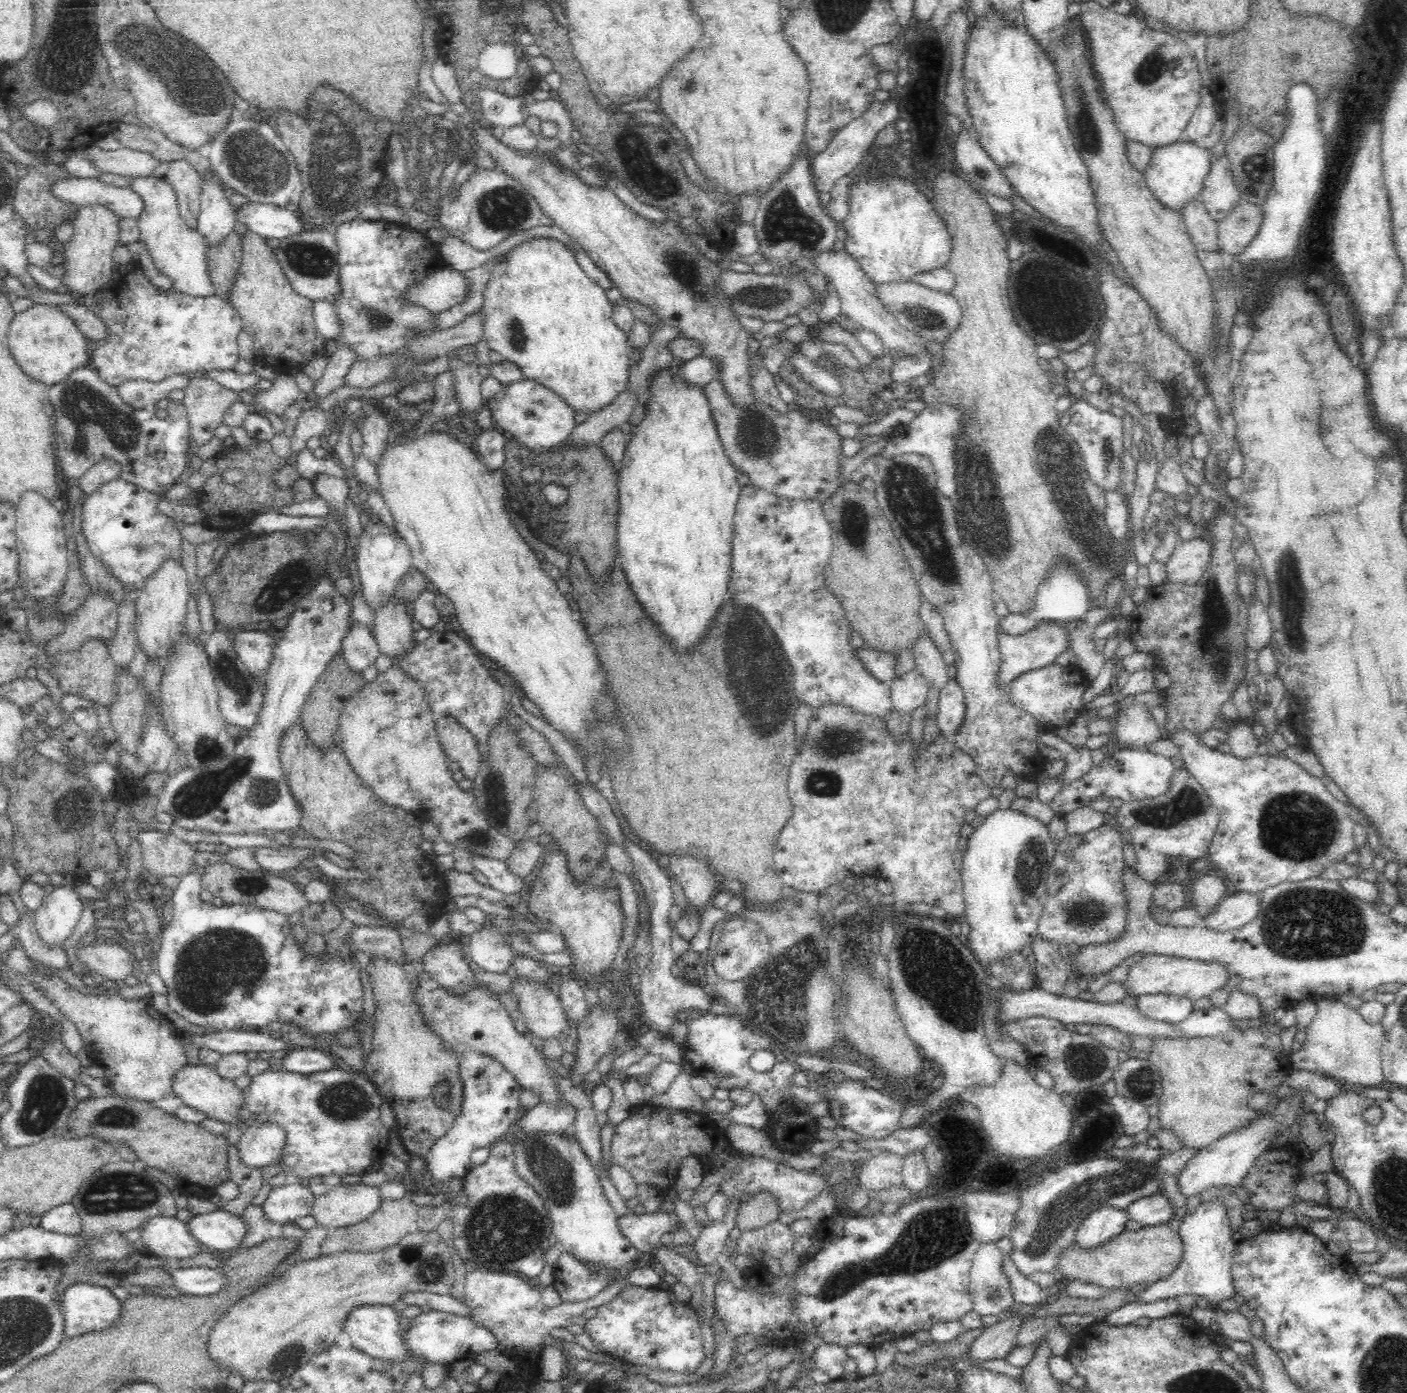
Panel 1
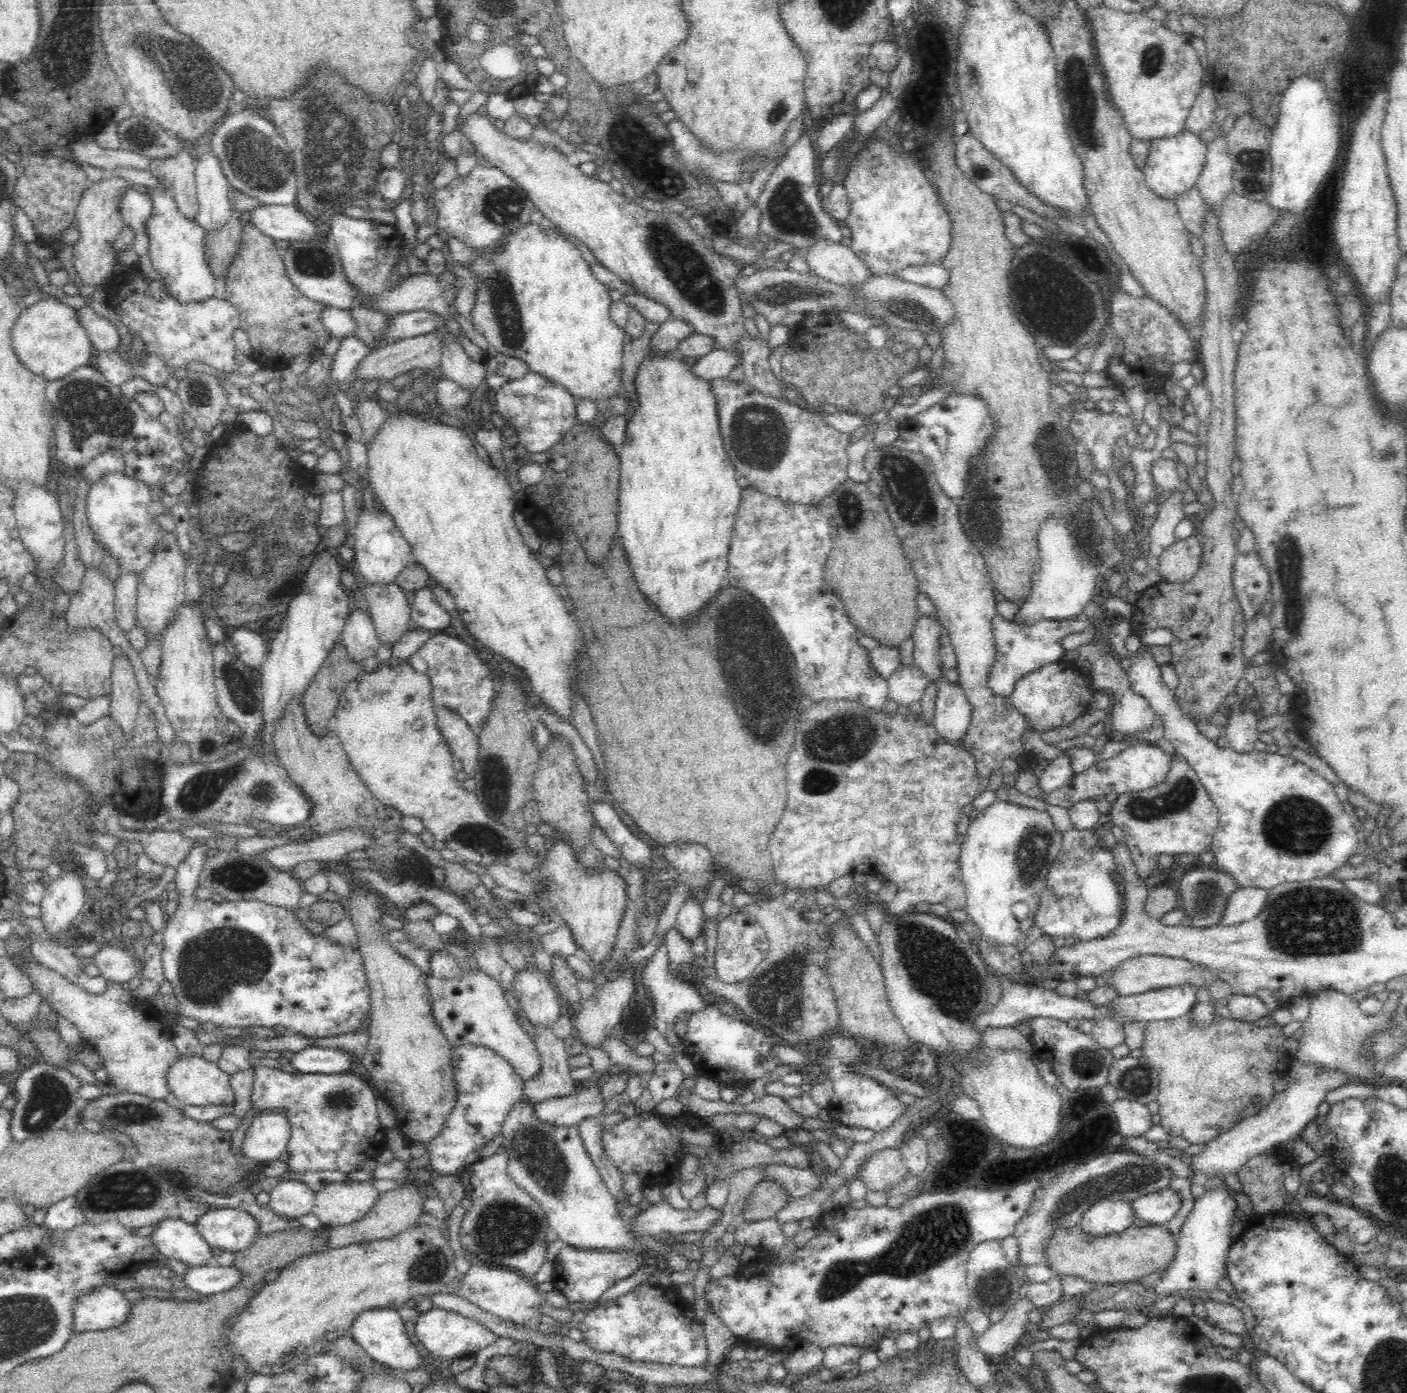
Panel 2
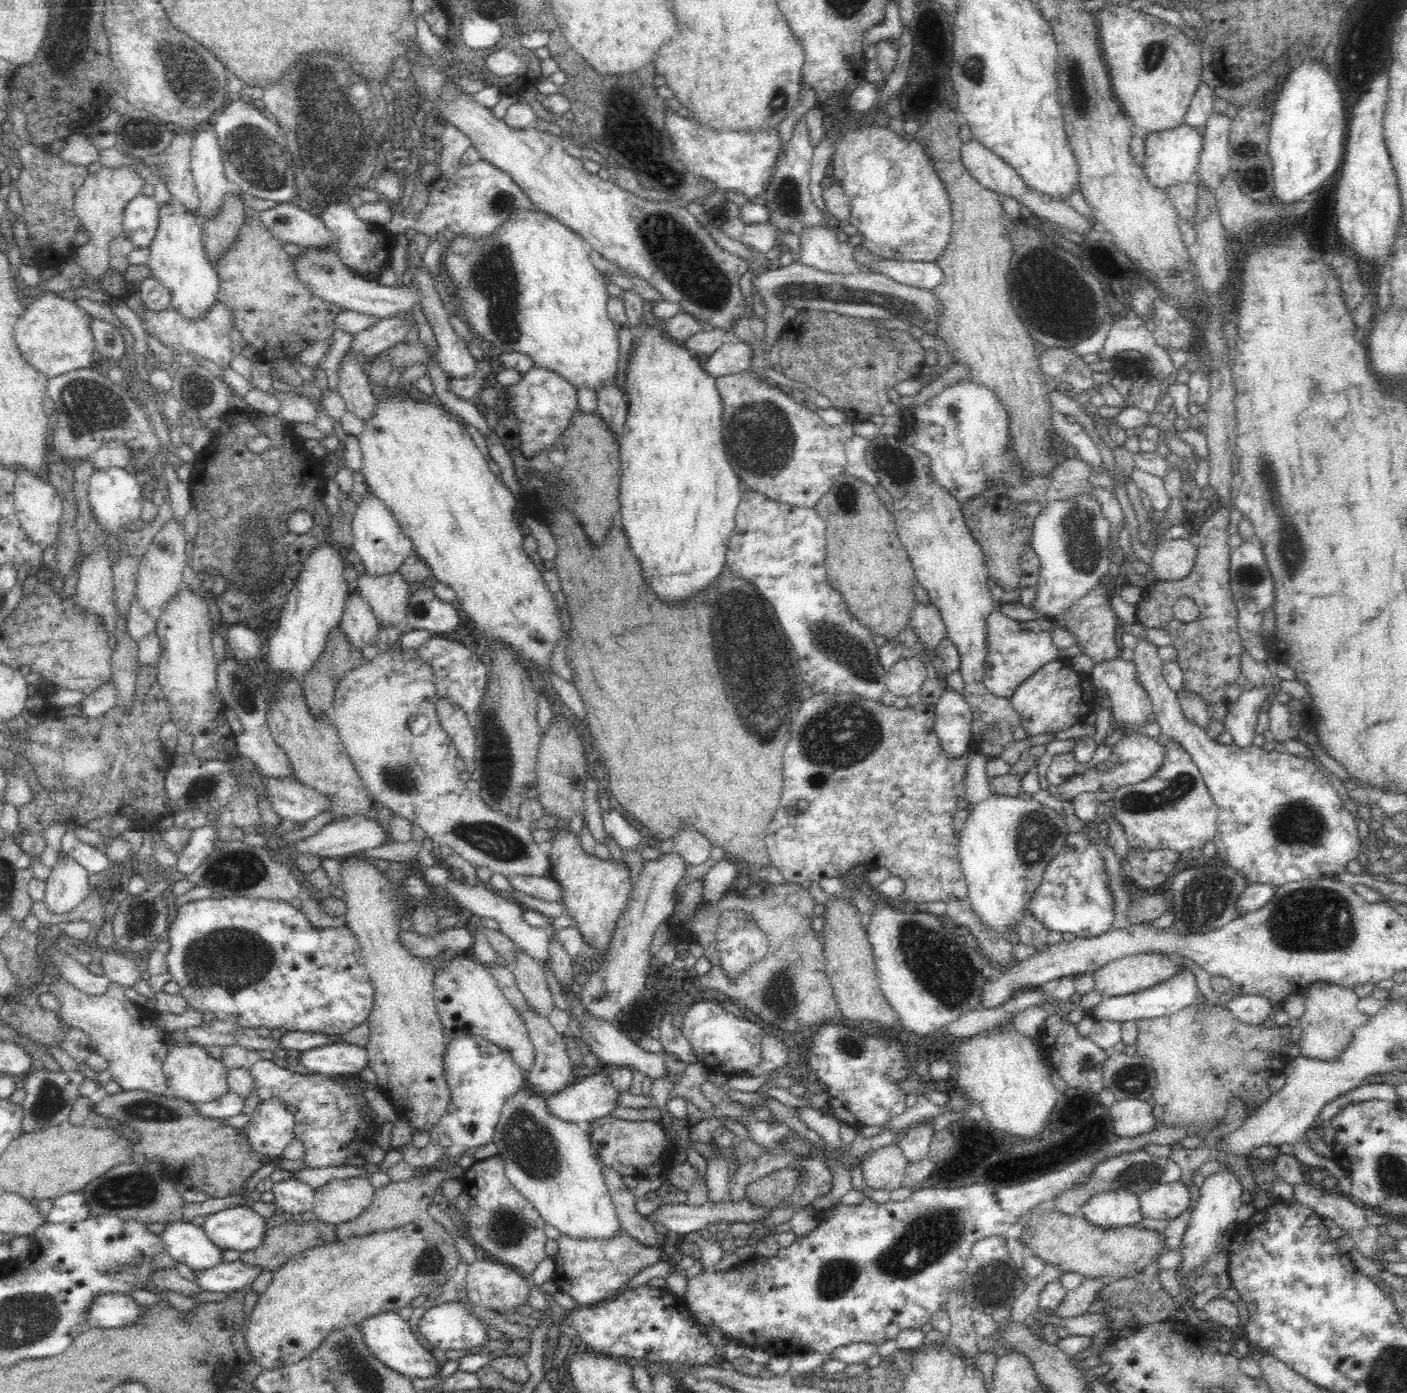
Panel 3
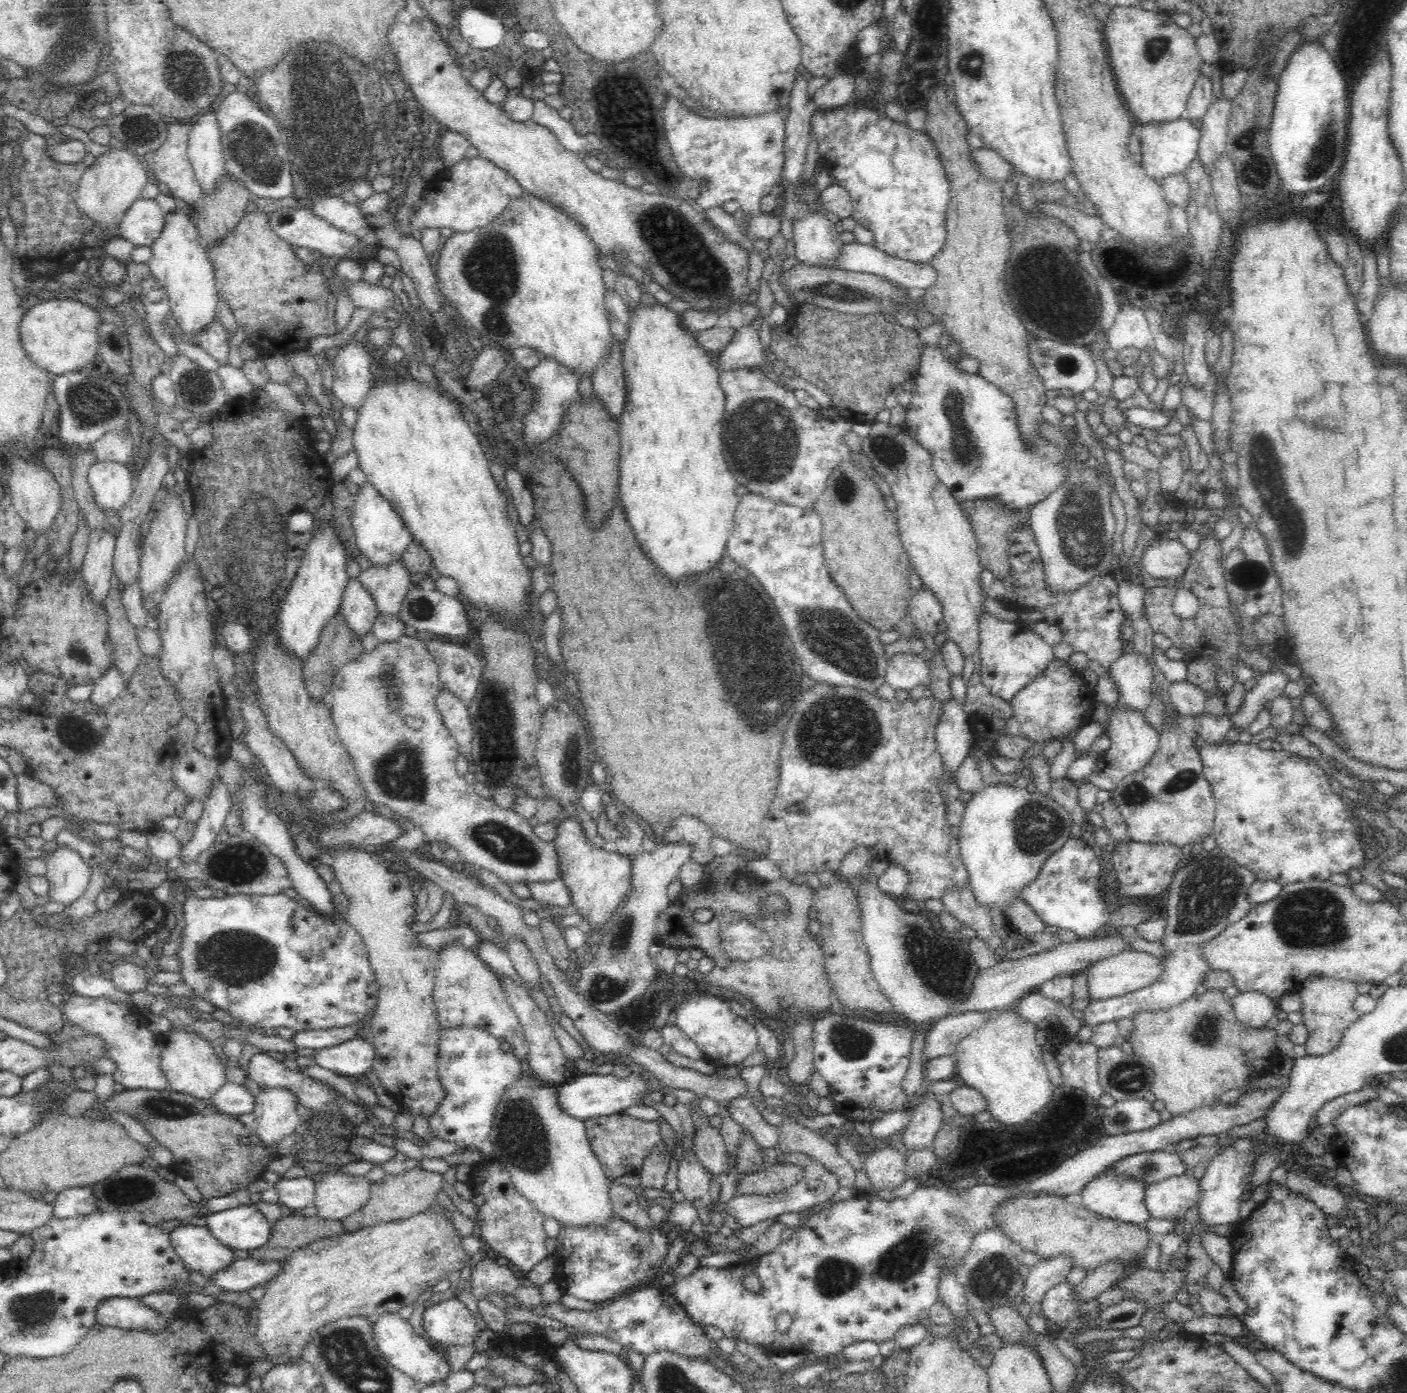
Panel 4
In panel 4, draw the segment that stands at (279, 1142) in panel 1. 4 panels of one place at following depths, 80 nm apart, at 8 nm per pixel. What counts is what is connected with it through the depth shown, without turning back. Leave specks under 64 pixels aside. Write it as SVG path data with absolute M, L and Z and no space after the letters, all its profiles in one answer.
M280 1088L261 1090L255 1096L252 1114L255 1116L253 1134L266 1147L276 1147L280 1141L292 1135L300 1121L294 1095Z

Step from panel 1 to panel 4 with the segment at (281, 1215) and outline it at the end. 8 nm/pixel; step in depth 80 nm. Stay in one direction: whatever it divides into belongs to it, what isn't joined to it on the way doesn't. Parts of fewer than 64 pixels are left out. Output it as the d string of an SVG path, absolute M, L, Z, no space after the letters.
M304 1178L282 1179L274 1184L278 1204L286 1213L300 1213L305 1207L314 1206L315 1183Z

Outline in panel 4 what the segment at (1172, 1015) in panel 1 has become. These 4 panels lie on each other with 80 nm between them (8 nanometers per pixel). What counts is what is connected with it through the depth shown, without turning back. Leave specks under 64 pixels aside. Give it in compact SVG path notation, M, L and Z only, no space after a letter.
M1216 852L1201 855L1194 864L1192 862L1186 864L1186 861L1182 863L1174 874L1167 895L1166 923L1168 926L1165 929L1162 945L1168 952L1168 958L1164 958L1164 969L1166 969L1164 974L1152 984L1134 992L1108 999L1093 999L1083 1010L1084 1019L1081 1023L1094 1028L1122 1018L1133 1019L1139 1012L1151 1013L1171 1009L1193 997L1200 979L1209 972L1209 965L1201 956L1199 947L1222 933L1226 926L1249 914L1253 906L1250 905L1247 895L1255 881L1256 877L1252 871Z

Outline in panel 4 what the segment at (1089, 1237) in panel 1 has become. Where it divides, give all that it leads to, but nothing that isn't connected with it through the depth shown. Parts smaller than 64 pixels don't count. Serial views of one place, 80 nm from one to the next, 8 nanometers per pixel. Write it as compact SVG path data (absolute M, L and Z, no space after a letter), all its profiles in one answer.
M1101 1174L1080 1192L1083 1207L1110 1220L1143 1226L1150 1218L1144 1205L1146 1183L1132 1178L1117 1178L1115 1174Z

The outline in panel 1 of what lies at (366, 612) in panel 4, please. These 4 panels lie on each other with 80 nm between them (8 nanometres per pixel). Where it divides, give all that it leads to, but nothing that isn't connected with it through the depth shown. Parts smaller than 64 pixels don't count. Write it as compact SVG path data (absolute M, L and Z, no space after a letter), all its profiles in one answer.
M355 620L342 641L341 653L346 665L354 673L362 673L369 666L374 666L376 658L380 655L375 637L372 637L368 628Z

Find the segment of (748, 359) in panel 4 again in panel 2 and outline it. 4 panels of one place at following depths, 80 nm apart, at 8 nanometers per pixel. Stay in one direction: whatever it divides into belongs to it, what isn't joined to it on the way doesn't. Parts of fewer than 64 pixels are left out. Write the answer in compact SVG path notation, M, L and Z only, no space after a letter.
M712 349L708 354L692 361L692 373L704 381L728 378L732 369L741 364L741 355L734 351Z

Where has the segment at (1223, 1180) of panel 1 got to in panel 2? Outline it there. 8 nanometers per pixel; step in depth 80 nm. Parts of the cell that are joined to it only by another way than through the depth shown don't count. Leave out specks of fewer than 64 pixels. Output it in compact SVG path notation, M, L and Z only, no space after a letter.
M1293 1059L1287 1069L1288 1086L1286 1090L1275 1093L1270 1104L1262 1107L1262 1110L1257 1111L1255 1115L1236 1123L1230 1130L1220 1133L1215 1139L1206 1143L1199 1154L1191 1157L1189 1164L1195 1176L1193 1179L1188 1178L1190 1184L1193 1181L1202 1182L1205 1176L1208 1179L1228 1173L1237 1175L1253 1156L1274 1151L1276 1146L1282 1146L1282 1143L1286 1142L1288 1138L1296 1138L1293 1154L1295 1154L1294 1160L1299 1166L1314 1162L1318 1158L1317 1152L1299 1136L1300 1132L1317 1115L1316 1108L1320 1102L1325 1101L1326 1092L1345 1085L1351 1080L1342 1071L1312 1067L1298 1059Z

